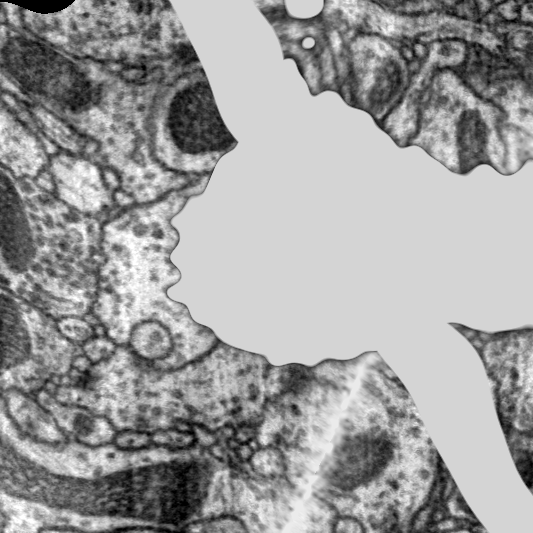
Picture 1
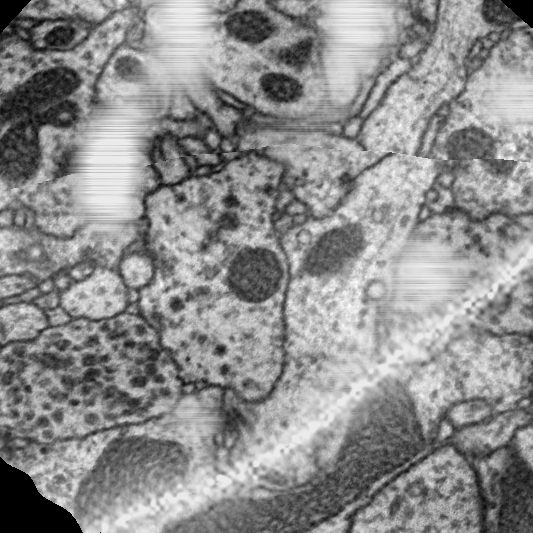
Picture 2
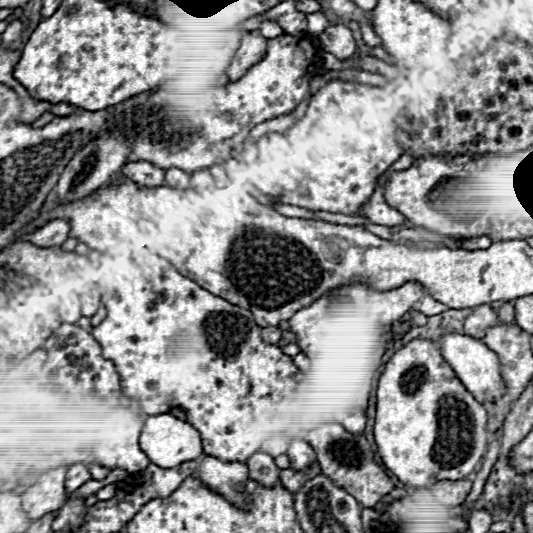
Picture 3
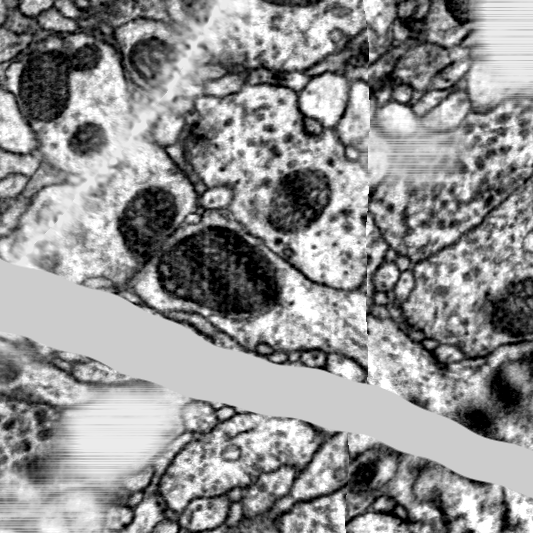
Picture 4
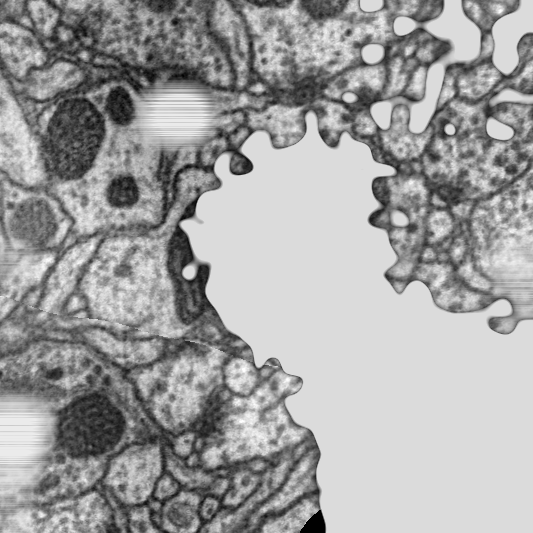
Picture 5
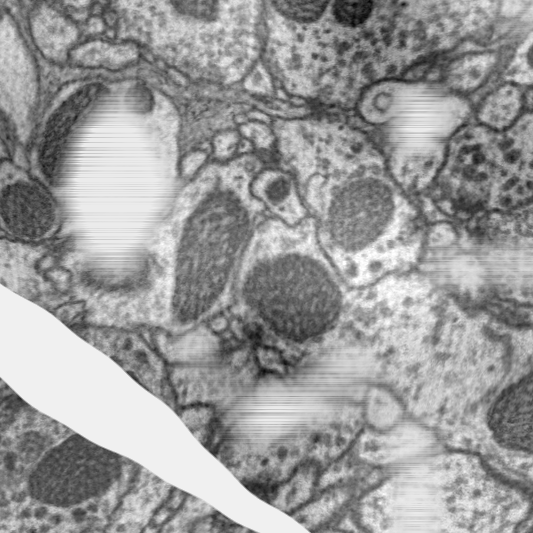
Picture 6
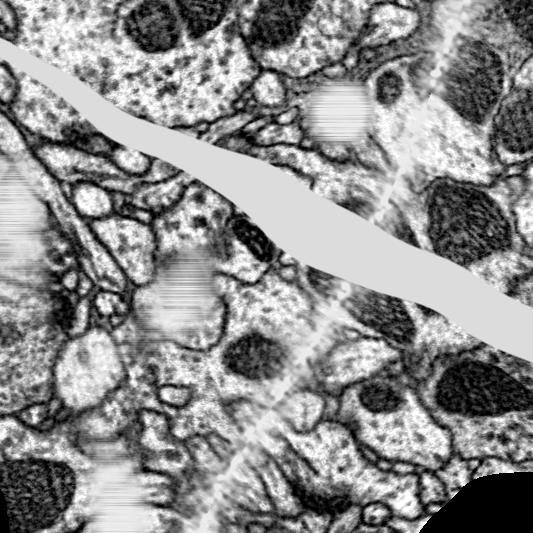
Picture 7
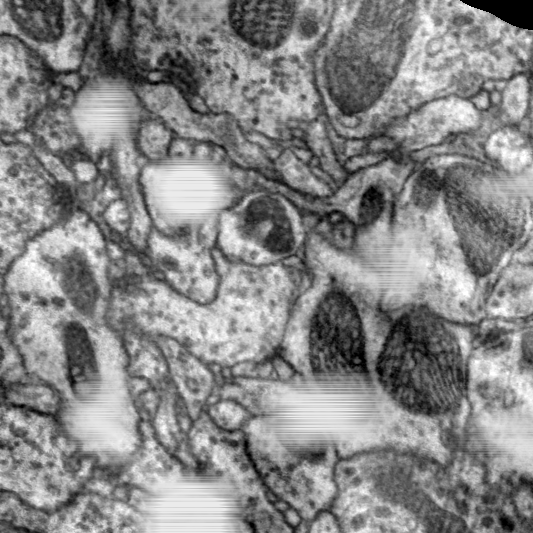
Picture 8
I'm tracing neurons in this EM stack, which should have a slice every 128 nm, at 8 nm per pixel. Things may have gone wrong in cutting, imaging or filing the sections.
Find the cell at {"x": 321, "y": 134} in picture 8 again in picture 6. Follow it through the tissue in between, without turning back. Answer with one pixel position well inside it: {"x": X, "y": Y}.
{"x": 261, "y": 86}

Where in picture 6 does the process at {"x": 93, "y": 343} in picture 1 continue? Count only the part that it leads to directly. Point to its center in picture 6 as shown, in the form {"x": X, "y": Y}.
{"x": 441, "y": 235}

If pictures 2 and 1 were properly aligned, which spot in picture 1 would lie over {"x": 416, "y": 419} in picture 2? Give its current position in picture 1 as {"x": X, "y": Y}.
{"x": 197, "y": 505}

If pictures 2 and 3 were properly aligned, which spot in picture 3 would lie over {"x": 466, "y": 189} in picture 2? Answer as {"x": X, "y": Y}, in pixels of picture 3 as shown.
{"x": 414, "y": 207}

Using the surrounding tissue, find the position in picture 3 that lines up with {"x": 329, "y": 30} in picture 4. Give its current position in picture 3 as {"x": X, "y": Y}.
{"x": 168, "y": 510}

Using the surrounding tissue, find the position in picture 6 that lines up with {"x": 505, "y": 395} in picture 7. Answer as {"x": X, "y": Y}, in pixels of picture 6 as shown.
{"x": 49, "y": 480}

